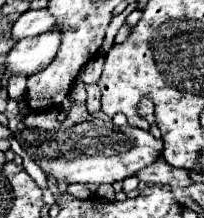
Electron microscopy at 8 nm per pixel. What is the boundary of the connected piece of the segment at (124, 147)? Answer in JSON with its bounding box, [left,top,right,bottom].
[16,78,162,184]

